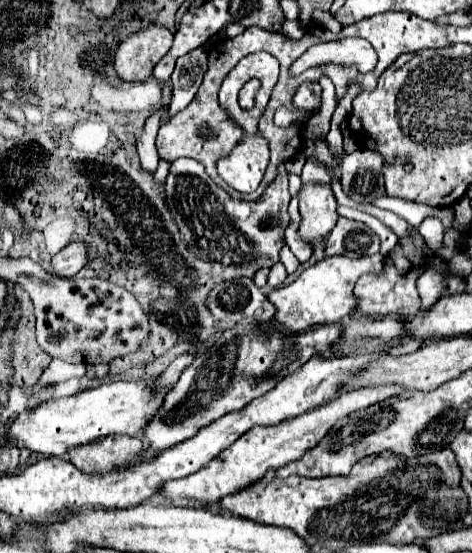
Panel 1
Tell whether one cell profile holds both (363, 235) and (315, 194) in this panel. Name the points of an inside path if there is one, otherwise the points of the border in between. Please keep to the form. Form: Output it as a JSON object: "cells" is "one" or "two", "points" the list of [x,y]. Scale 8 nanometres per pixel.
{"cells":"two","points":[[326,240],[328,238],[328,235],[332,232],[332,229],[334,229],[334,227],[336,226],[339,216]]}

